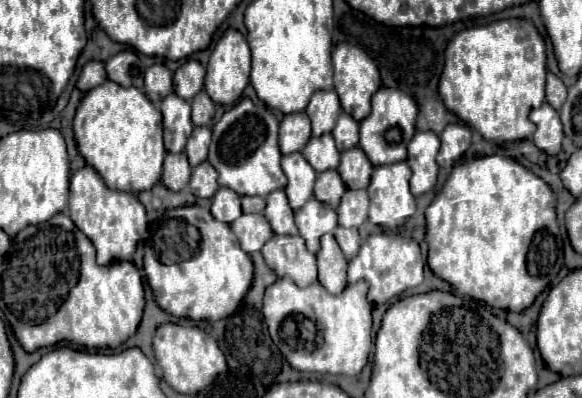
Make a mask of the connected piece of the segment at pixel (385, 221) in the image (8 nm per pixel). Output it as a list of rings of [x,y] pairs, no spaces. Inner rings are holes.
[[[406,162],[376,166],[368,188],[368,220],[382,228],[402,226],[414,212],[416,200],[408,188],[410,166]]]

